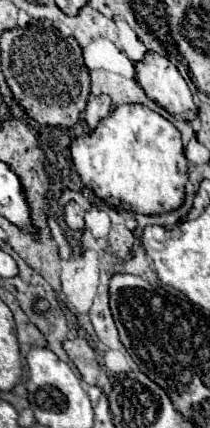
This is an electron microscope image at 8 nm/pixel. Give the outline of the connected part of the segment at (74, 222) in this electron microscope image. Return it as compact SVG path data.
M68 203L64 207L64 219L70 229L84 229L84 209L76 203Z

